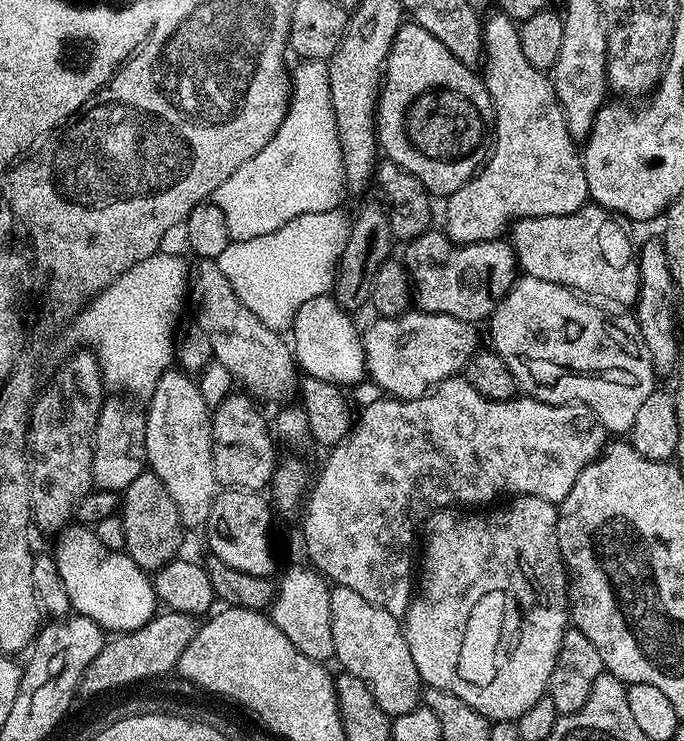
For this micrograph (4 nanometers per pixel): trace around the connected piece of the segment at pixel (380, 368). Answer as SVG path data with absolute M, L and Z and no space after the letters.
M409 310L401 314L401 316L381 316L373 319L373 324L363 329L362 339L364 342L364 367L370 380L382 388L382 390L392 398L399 398L401 400L413 400L415 396L423 396L433 386L441 384L444 380L453 379L457 374L463 373L465 366L468 364L469 358L478 351L478 344L476 344L476 332L471 323L467 320L459 320L450 314L430 314L429 312L421 312L419 310Z

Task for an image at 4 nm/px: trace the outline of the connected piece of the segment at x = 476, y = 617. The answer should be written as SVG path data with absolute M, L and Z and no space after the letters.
M518 496L511 501L512 508L496 508L493 507L489 516L475 516L472 510L437 510L424 521L422 525L422 540L424 536L424 561L421 562L420 568L418 564L418 587L415 589L414 595L408 609L404 611L402 623L404 626L404 637L406 638L406 646L410 646L410 658L414 658L414 666L418 666L418 674L421 681L427 687L437 688L443 692L454 694L454 698L462 698L462 702L466 702L466 706L474 706L474 710L478 710L478 714L482 714L488 720L493 722L498 720L517 720L522 714L526 714L526 710L530 710L530 706L534 706L534 702L538 702L538 698L542 698L548 690L550 682L550 674L554 670L554 662L558 658L558 650L562 646L562 634L564 629L570 624L570 609L568 607L568 578L564 566L564 560L560 557L560 547L558 546L558 534L556 533L556 517L558 508L551 500L543 500L537 496Z

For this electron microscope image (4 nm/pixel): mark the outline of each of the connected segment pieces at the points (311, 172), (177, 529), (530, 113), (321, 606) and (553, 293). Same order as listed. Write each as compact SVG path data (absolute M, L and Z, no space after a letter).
M306 60L297 65L290 72L292 98L288 101L288 113L282 118L282 126L278 126L274 138L270 138L250 162L238 166L238 170L234 170L234 174L230 174L230 178L226 178L210 197L211 203L216 204L226 217L229 241L262 238L262 234L274 234L274 230L302 214L330 212L341 207L340 195L346 192L346 185L334 102L330 98L328 66L322 60Z
M146 470L130 482L122 493L122 515L124 514L123 551L139 568L154 574L171 560L177 559L180 539L186 535L186 529L180 522L178 506L170 498L162 478L158 478L151 470Z
M503 14L495 15L489 15L482 24L482 79L485 90L492 97L492 113L496 115L494 143L480 171L447 197L442 228L455 245L499 240L509 225L517 220L524 220L528 216L568 216L583 208L590 200L584 161L578 151L577 141L572 140L570 132L566 130L562 106L554 94L551 79L526 62L517 21Z
M292 568L278 580L270 615L274 626L278 626L306 658L328 662L335 657L334 630L330 630L330 584L315 568Z
M521 275L491 314L491 347L502 358L502 362L510 366L510 374L516 379L517 389L523 395L547 404L583 406L609 433L628 434L632 431L634 418L638 415L642 402L646 402L646 398L657 387L658 376L652 370L635 315L611 316L599 306L601 307L599 303L589 302L573 289L564 288L561 284Z

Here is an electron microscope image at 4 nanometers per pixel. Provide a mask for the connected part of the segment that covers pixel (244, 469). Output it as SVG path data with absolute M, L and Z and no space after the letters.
M233 394L211 413L214 474L217 485L225 489L260 492L271 485L273 473L278 467L269 421L268 424L264 421L263 414L256 407L258 404L253 397Z

